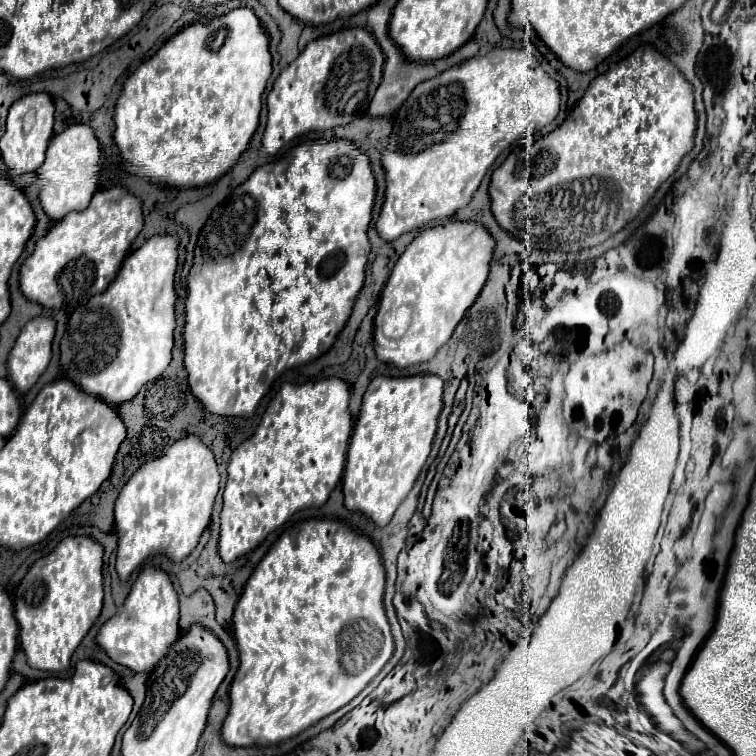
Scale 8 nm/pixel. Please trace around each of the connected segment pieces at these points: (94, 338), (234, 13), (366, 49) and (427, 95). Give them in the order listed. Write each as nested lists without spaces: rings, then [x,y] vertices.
[[[152,236],[138,250],[126,256],[118,276],[104,294],[90,298],[84,308],[72,312],[66,334],[60,342],[60,366],[64,374],[86,394],[118,406],[120,402],[132,400],[144,384],[156,380],[170,364],[170,352],[174,346],[172,334],[176,328],[174,274],[178,268],[178,244],[178,236]]]
[[[236,8],[236,10],[230,10],[228,14],[214,18],[210,22],[194,22],[194,24],[186,26],[176,36],[172,36],[148,62],[144,62],[124,84],[122,96],[118,98],[118,104],[116,104],[116,110],[114,110],[114,124],[116,124],[114,140],[116,140],[117,149],[122,154],[122,162],[120,163],[122,170],[145,178],[150,182],[158,182],[158,184],[166,184],[166,186],[178,186],[178,188],[196,188],[196,186],[212,184],[214,180],[224,176],[238,162],[240,154],[248,148],[248,142],[258,128],[262,94],[266,90],[266,82],[268,82],[270,74],[272,74],[270,38],[268,38],[266,30],[262,28],[262,24],[256,18],[252,8]]]
[[[346,28],[312,40],[296,62],[282,70],[268,94],[268,124],[262,150],[276,154],[304,132],[346,126],[354,118],[364,116],[376,86],[380,86],[382,70],[384,54],[380,54],[376,38],[364,28]]]
[[[494,48],[486,56],[474,56],[456,64],[436,78],[420,82],[408,100],[398,108],[388,148],[382,156],[386,172],[386,202],[382,206],[376,230],[386,242],[394,242],[430,220],[448,218],[464,208],[478,190],[482,178],[494,160],[514,144],[524,132],[538,132],[558,116],[560,86],[542,66],[520,48]]]

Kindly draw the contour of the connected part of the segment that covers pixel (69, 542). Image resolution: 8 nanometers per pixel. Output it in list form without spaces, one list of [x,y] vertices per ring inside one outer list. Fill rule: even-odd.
[[[88,536],[64,538],[48,556],[34,562],[14,592],[14,610],[20,626],[20,646],[36,670],[60,674],[102,610],[102,554],[100,542]]]

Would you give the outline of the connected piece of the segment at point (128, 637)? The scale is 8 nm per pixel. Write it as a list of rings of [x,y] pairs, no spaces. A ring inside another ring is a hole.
[[[146,566],[132,584],[122,610],[100,628],[96,642],[114,662],[130,668],[132,672],[150,672],[178,636],[178,596],[172,580],[162,568]]]

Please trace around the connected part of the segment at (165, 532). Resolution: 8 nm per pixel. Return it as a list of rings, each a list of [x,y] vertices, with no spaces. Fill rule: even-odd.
[[[186,436],[172,444],[172,450],[168,450],[162,458],[156,458],[152,462],[146,462],[122,488],[118,500],[116,500],[116,532],[118,532],[118,554],[116,554],[116,572],[120,580],[126,580],[148,556],[152,554],[168,554],[174,562],[184,560],[198,544],[204,528],[210,522],[214,498],[218,494],[220,474],[214,460],[212,450],[198,438],[198,436]]]

